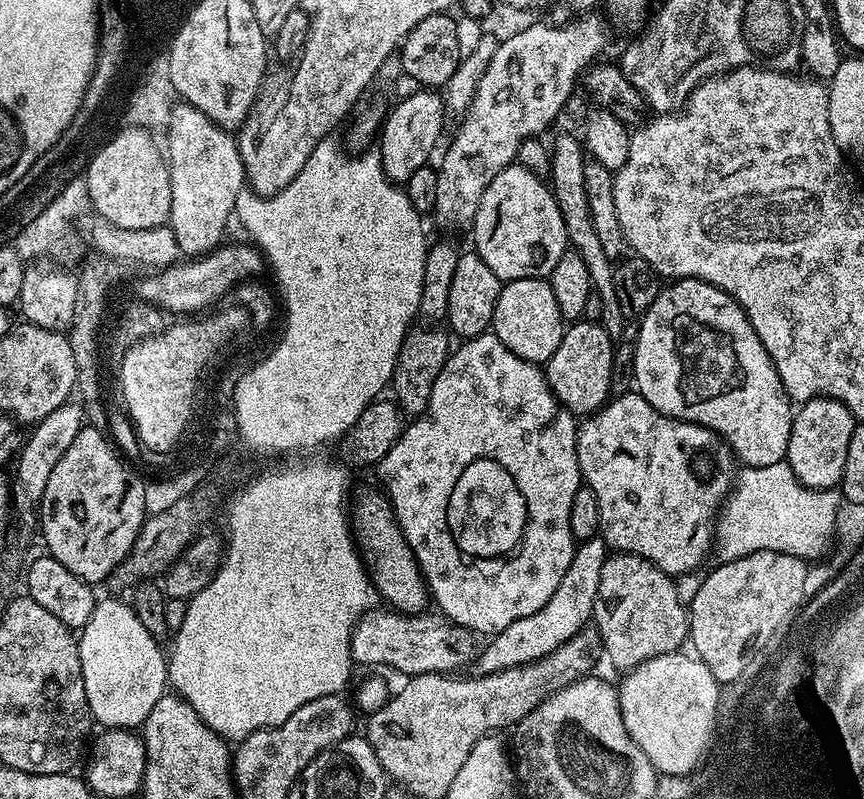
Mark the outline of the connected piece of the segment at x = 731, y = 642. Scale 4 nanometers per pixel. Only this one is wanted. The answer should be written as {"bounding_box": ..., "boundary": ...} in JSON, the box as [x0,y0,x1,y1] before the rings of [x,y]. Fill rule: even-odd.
{"bounding_box":[690,550,809,680],"boundary":[[[758,550],[754,554],[746,554],[737,560],[729,560],[719,565],[721,568],[716,569],[707,579],[704,578],[700,583],[700,589],[696,596],[690,602],[690,644],[693,644],[695,655],[710,670],[710,674],[724,677],[724,680],[733,679],[737,673],[751,673],[759,656],[763,657],[768,651],[772,639],[779,637],[784,631],[786,625],[792,617],[804,607],[806,597],[809,595],[808,590],[808,568],[809,561],[802,559],[801,556],[786,554],[785,552],[775,552],[774,550]]]}

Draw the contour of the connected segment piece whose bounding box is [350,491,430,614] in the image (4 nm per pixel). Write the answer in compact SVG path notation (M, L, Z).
M364 492L356 500L356 509L350 512L350 527L357 549L376 585L377 593L389 600L391 607L401 614L420 614L430 604L430 593L420 575L416 556L402 534L396 513L385 493Z

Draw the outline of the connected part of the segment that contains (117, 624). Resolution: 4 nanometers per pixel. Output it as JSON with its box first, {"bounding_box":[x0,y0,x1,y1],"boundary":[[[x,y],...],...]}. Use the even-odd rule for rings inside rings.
{"bounding_box":[77,598,167,729],"boundary":[[[114,598],[99,599],[91,618],[81,628],[77,644],[79,661],[82,662],[83,685],[86,687],[87,704],[93,719],[103,727],[113,729],[133,729],[143,725],[150,710],[165,695],[167,683],[167,659],[161,652],[157,637],[149,634],[142,626],[133,607]]]}

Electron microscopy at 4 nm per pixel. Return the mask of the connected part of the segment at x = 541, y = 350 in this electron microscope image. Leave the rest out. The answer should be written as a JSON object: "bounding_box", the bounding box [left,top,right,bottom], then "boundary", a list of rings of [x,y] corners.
{"bounding_box":[491,279,566,366],"boundary":[[[547,279],[510,280],[501,287],[494,306],[491,335],[498,337],[518,358],[537,366],[547,365],[548,359],[564,340],[566,321],[554,298],[554,290]]]}

